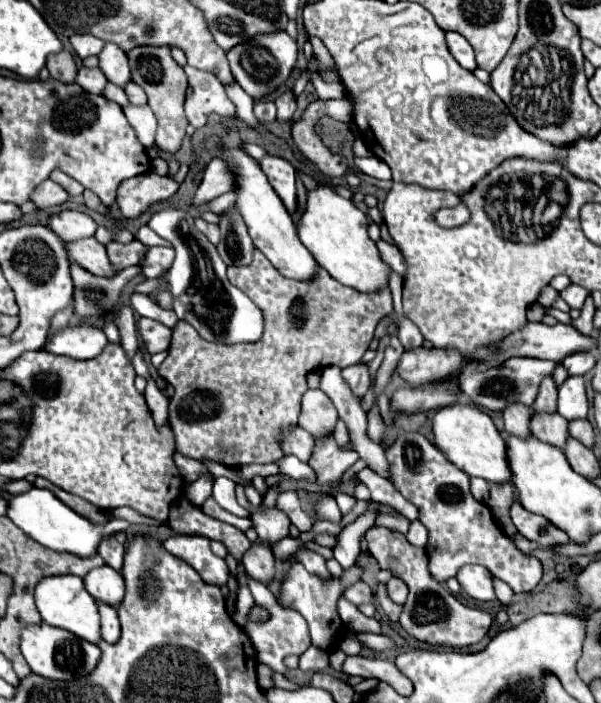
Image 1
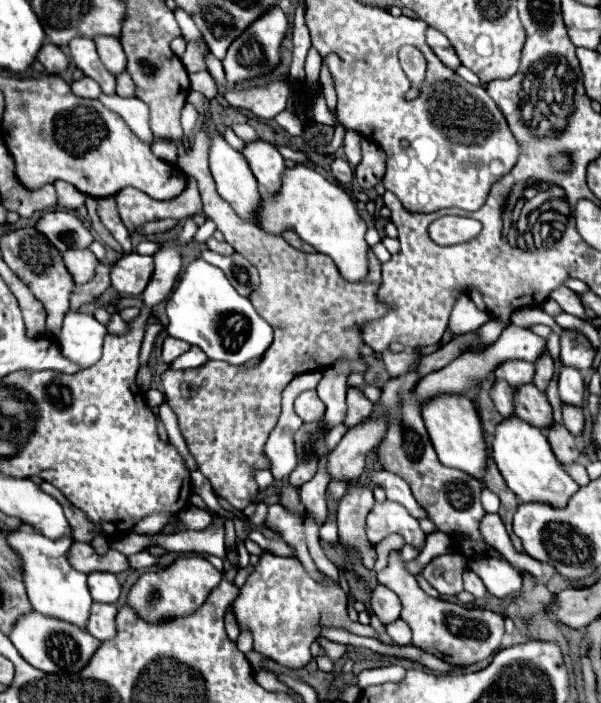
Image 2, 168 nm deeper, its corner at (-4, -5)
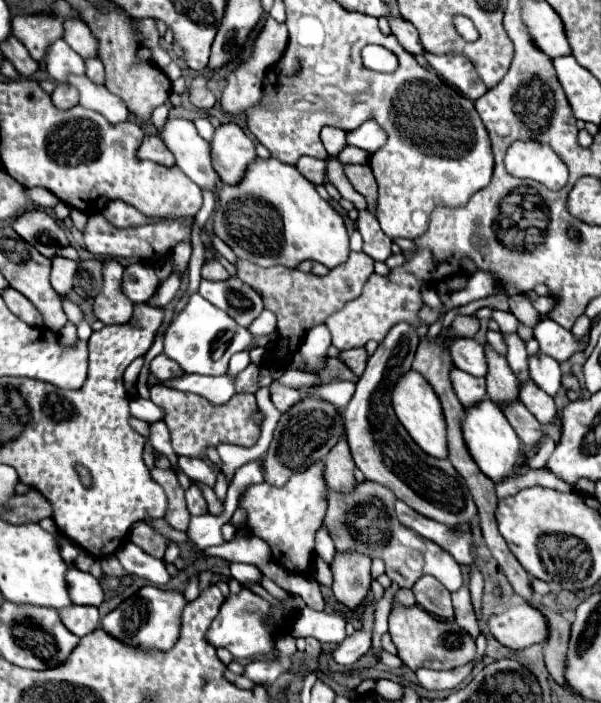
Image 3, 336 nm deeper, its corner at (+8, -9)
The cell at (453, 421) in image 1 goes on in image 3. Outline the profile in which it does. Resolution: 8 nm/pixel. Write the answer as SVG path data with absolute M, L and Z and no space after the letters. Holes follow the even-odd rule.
M414 370L402 376L396 386L392 386L392 406L400 420L400 424L408 430L412 440L430 456L434 458L448 458L448 446L446 446L446 422L442 414L442 406L438 396L434 394L432 386Z

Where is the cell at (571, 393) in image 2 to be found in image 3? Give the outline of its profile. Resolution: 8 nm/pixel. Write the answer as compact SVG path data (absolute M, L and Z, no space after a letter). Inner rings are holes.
M542 352L536 356L528 356L528 372L530 372L530 380L542 388L546 394L554 396L560 390L560 364L556 360L552 360L550 356L544 356Z

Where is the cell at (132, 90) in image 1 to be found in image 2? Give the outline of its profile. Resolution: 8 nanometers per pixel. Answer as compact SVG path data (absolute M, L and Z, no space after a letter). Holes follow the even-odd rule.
M122 72L120 76L116 76L116 94L122 98L136 96L136 84L132 84L132 78L128 76L128 72Z

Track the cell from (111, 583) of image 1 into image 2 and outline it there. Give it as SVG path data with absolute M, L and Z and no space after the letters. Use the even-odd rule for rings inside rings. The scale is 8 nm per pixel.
M90 572L88 574L88 588L94 602L116 604L120 598L120 582L110 572Z

